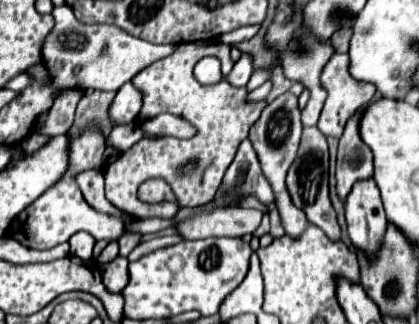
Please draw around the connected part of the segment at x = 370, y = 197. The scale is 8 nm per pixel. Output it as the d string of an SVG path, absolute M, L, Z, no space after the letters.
M373 177L357 181L345 201L347 231L357 249L365 249L371 255L379 249L383 233L387 229L387 217L381 205L379 187Z

